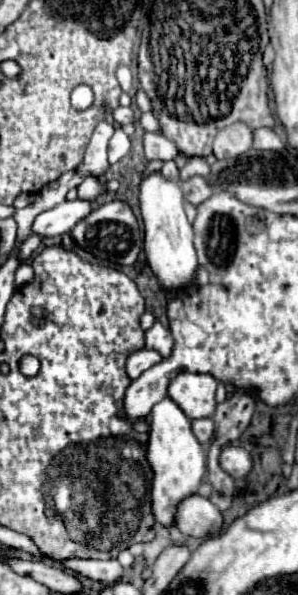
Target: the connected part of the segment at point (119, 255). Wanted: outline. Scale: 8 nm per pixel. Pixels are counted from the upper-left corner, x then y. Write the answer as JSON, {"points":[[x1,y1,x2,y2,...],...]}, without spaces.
{"points":[[117,200,95,208,87,218,77,222,71,230,71,238,77,242,79,248,89,252,93,258,97,258,101,262,117,264,117,266,135,264,135,260,141,252,141,244,143,244,135,214,131,212,131,208,127,204,117,202]]}

